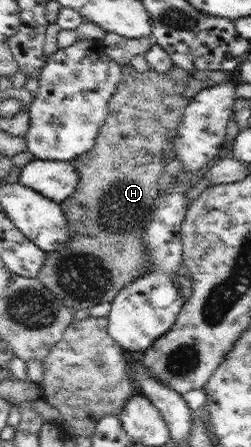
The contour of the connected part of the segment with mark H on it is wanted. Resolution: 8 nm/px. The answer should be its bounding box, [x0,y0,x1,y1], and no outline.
[37,64,228,312]

